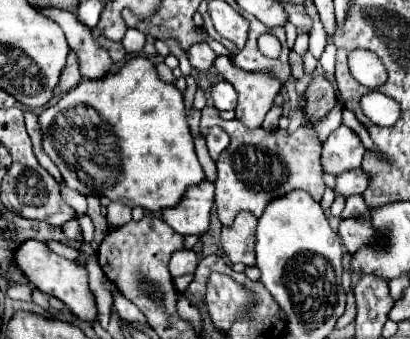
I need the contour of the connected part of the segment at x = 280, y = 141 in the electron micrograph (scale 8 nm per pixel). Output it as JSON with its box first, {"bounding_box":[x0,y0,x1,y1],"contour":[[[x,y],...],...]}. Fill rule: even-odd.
{"bounding_box":[201,106,325,226],"contour":[[[215,106],[203,108],[201,132],[205,134],[209,126],[223,126],[231,134],[231,146],[219,156],[217,162],[217,182],[215,182],[215,206],[223,226],[233,226],[239,212],[251,212],[261,218],[265,206],[293,190],[309,192],[317,202],[321,202],[325,184],[323,170],[319,164],[319,140],[311,124],[297,128],[293,134],[275,128],[271,132],[263,128],[247,128],[239,120],[223,120]]]}

